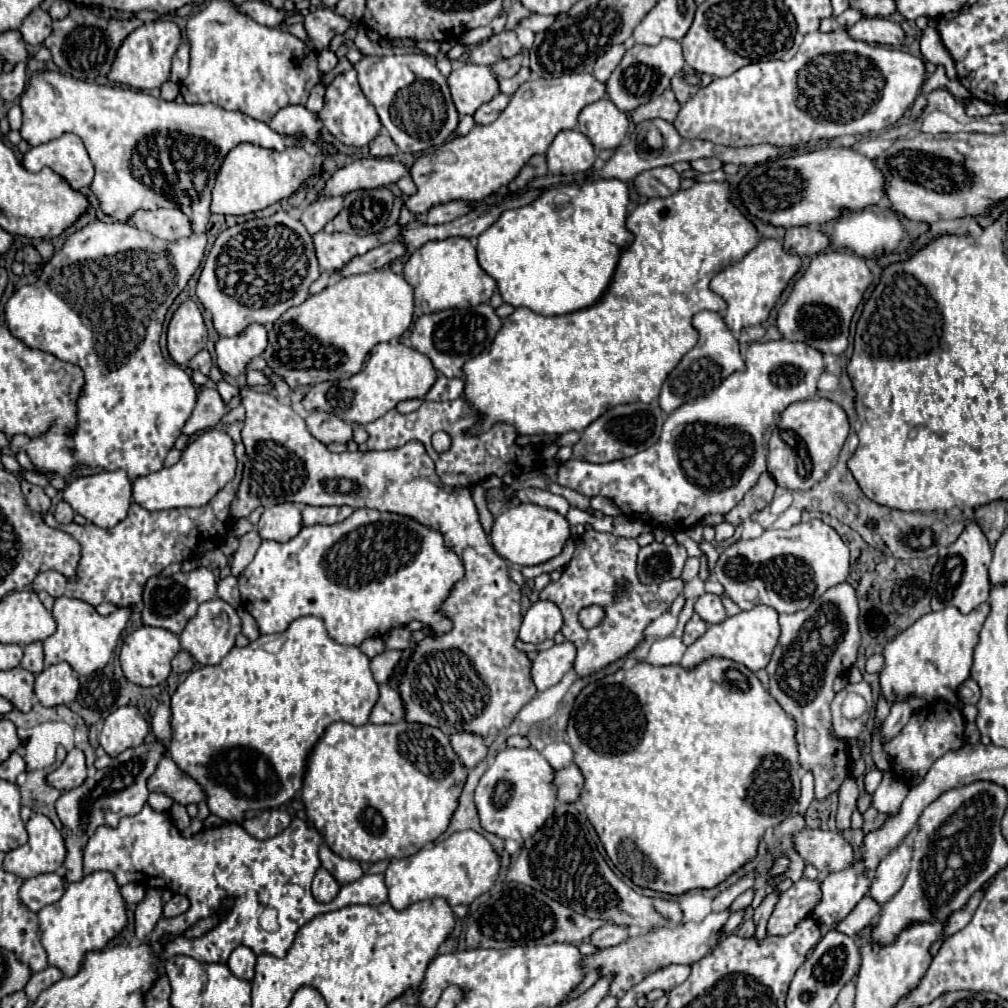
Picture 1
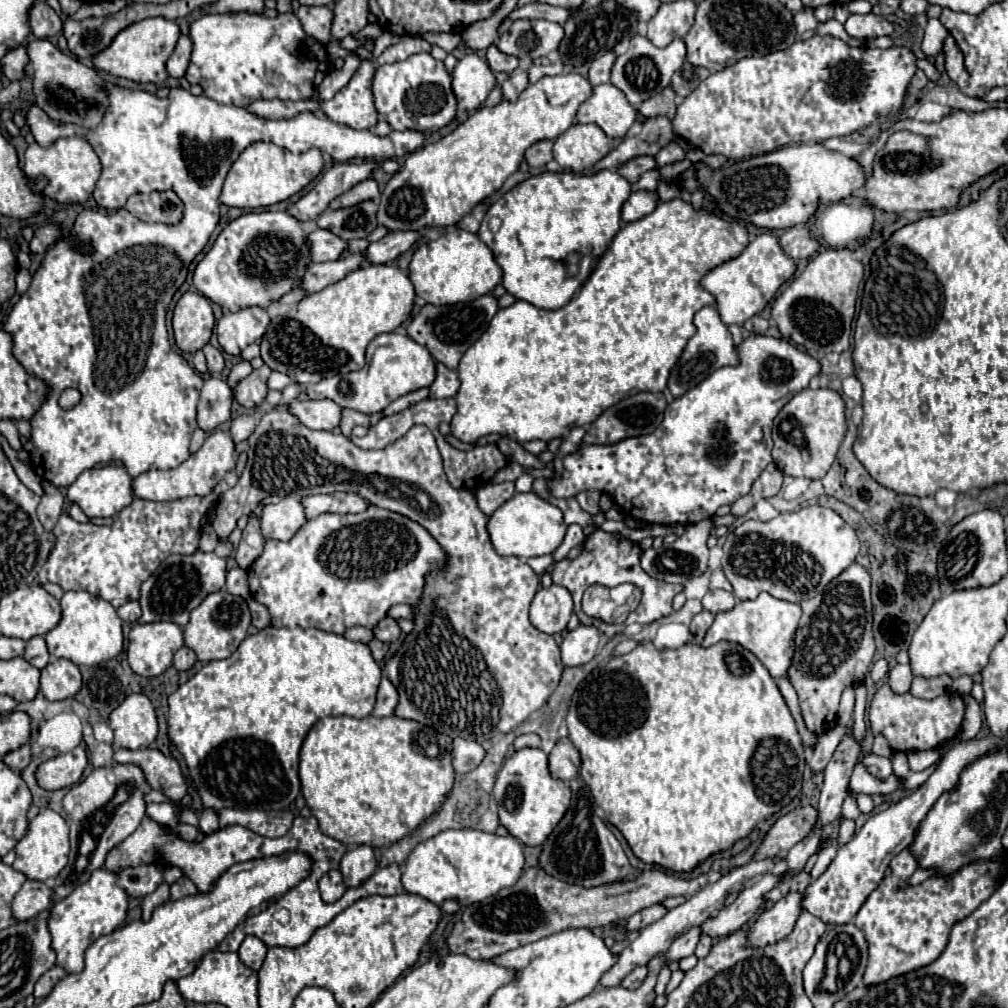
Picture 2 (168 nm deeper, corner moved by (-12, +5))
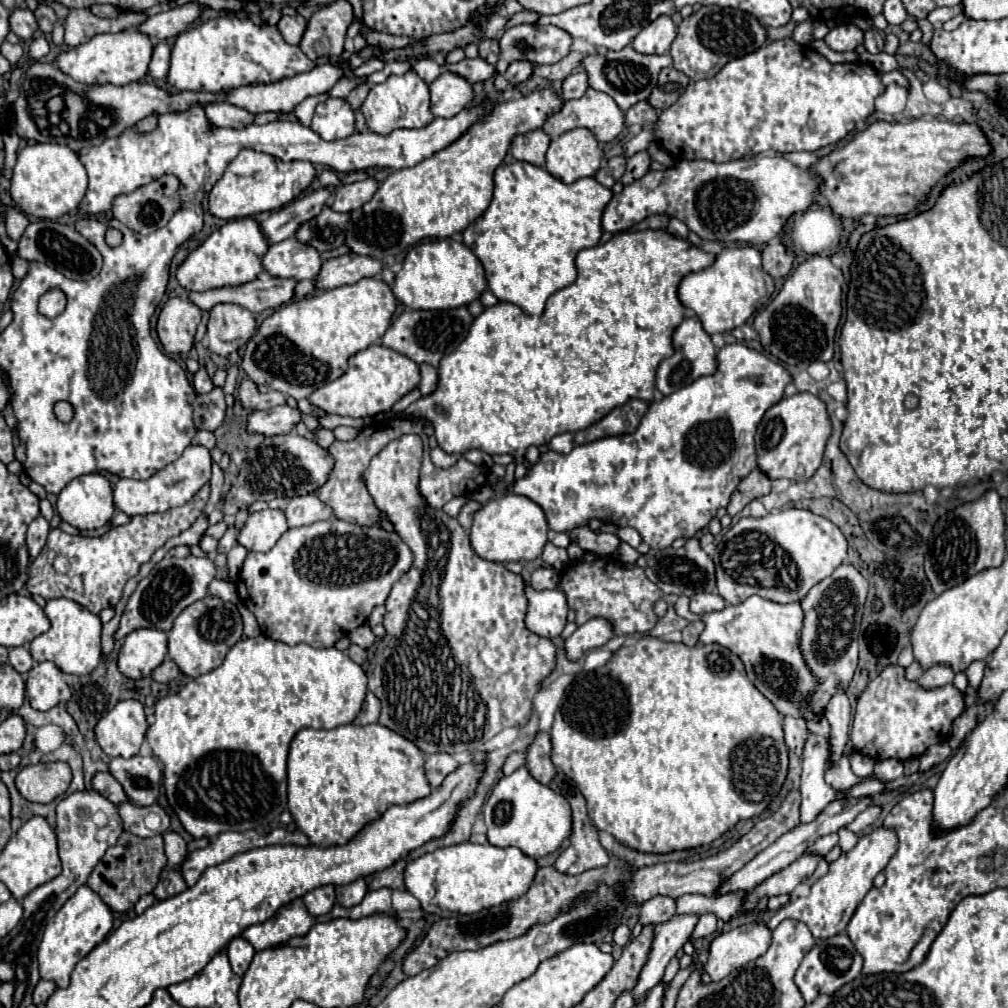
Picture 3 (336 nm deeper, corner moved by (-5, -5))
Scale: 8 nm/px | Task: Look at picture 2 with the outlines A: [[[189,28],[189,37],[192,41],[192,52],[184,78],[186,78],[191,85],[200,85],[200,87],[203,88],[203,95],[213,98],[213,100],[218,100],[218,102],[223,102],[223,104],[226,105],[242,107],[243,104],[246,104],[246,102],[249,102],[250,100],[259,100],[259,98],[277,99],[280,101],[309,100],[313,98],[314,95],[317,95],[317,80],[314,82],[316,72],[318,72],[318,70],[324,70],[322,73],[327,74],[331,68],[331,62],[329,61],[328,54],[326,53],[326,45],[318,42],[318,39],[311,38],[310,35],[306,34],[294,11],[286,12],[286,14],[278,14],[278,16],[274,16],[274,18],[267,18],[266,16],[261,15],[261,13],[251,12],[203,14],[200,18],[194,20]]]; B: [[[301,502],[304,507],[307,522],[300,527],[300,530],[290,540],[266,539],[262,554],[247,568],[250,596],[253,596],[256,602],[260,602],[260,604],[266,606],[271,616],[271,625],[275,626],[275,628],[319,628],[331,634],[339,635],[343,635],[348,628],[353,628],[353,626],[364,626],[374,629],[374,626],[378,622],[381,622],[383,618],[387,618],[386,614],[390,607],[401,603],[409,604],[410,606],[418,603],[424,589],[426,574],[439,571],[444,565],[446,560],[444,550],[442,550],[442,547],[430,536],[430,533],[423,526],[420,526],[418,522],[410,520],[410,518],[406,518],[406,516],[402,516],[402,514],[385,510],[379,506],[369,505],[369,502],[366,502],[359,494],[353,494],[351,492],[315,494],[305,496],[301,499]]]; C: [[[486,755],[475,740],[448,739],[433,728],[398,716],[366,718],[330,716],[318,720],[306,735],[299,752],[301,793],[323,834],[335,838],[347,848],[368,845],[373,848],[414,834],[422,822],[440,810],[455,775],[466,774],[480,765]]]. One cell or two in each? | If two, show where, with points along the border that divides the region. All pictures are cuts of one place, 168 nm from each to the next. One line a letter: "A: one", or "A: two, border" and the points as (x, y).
A: one
B: two, border (368, 504), (362, 511), (348, 513), (324, 512), (307, 520)
C: two, border (452, 740), (451, 765), (455, 774)

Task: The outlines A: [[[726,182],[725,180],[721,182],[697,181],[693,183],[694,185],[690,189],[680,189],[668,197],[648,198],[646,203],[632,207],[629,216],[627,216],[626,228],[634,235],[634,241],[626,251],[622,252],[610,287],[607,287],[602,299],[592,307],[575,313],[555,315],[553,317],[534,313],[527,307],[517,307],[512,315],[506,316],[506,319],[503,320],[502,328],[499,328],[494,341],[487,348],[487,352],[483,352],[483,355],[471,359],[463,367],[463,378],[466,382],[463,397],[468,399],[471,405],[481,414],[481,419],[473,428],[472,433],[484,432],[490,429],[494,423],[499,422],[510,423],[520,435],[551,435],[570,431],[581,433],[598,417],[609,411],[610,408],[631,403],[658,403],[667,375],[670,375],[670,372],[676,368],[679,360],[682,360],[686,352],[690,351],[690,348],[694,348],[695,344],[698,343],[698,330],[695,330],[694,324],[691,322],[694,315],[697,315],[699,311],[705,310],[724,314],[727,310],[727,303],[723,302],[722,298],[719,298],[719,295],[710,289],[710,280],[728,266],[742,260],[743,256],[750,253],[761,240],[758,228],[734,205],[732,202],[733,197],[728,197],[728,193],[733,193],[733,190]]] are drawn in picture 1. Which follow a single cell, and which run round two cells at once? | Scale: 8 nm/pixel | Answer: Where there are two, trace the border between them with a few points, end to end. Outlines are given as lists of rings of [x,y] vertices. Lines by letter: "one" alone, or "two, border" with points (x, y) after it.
A: one

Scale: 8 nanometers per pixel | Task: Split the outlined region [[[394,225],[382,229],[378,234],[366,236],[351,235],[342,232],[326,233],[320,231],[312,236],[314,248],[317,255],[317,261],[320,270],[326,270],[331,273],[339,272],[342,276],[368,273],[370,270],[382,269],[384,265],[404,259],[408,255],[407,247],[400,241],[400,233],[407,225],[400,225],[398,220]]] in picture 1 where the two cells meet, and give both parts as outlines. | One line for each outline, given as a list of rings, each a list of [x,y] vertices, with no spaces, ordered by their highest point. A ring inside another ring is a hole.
[[[398,220],[394,225],[382,229],[378,234],[366,236],[351,235],[342,232],[326,233],[320,231],[312,236],[317,261],[320,270],[331,273],[343,270],[351,259],[365,255],[371,249],[380,247],[384,243],[400,240],[400,233],[407,225],[400,225]]]
[[[394,240],[351,259],[339,273],[342,276],[368,273],[370,270],[382,269],[384,265],[391,265],[398,258],[404,259],[406,255],[407,247],[400,240]]]

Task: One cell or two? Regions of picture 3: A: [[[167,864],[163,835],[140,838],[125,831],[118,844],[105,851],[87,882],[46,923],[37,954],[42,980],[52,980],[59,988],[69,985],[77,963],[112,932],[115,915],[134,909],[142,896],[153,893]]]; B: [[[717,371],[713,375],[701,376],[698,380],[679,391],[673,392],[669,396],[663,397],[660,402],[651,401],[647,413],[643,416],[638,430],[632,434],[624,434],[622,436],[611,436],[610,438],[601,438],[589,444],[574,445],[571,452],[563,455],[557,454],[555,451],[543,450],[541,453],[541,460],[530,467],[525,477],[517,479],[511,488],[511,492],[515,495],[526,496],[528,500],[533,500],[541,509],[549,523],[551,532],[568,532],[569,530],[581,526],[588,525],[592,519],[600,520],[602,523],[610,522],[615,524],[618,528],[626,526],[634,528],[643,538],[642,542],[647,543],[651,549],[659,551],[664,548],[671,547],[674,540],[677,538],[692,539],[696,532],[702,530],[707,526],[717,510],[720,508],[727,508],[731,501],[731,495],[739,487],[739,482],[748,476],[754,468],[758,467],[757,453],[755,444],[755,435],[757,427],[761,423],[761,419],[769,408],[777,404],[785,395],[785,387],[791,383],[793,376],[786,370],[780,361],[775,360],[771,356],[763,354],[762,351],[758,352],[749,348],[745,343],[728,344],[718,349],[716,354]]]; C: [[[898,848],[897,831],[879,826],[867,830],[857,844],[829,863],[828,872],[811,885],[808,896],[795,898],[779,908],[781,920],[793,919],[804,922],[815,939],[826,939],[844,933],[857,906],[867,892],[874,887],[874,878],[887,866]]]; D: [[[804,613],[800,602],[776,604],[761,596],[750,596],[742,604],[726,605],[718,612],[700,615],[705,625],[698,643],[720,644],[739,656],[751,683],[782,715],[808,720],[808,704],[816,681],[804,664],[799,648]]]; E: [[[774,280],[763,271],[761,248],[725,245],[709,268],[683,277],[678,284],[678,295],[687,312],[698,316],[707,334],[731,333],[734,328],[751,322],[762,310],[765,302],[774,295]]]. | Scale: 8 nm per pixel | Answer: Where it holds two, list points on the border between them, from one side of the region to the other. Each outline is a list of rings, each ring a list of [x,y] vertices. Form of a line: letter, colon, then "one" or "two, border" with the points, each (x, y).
A: two, border (85, 883), (101, 898), (115, 914)
B: one
C: one
D: one
E: one

